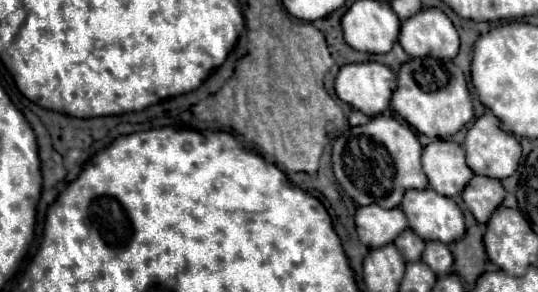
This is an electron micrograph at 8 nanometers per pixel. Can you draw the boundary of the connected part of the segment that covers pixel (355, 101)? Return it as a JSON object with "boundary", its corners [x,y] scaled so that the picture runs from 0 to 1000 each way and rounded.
{"boundary":[[[697,209],[638,223],[623,271],[626,332],[686,401],[719,380],[734,298],[738,257]]]}

